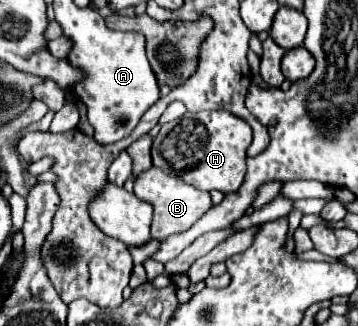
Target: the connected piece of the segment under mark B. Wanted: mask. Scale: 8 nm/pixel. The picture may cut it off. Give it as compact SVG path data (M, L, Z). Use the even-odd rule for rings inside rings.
M152 167L146 173L142 173L140 177L136 177L134 181L134 193L138 199L150 203L154 207L154 221L152 221L152 237L162 241L168 235L174 233L182 233L186 229L190 229L210 207L210 193L206 191L198 191L192 185L182 183L178 177L170 177L166 173L162 173L160 169Z

